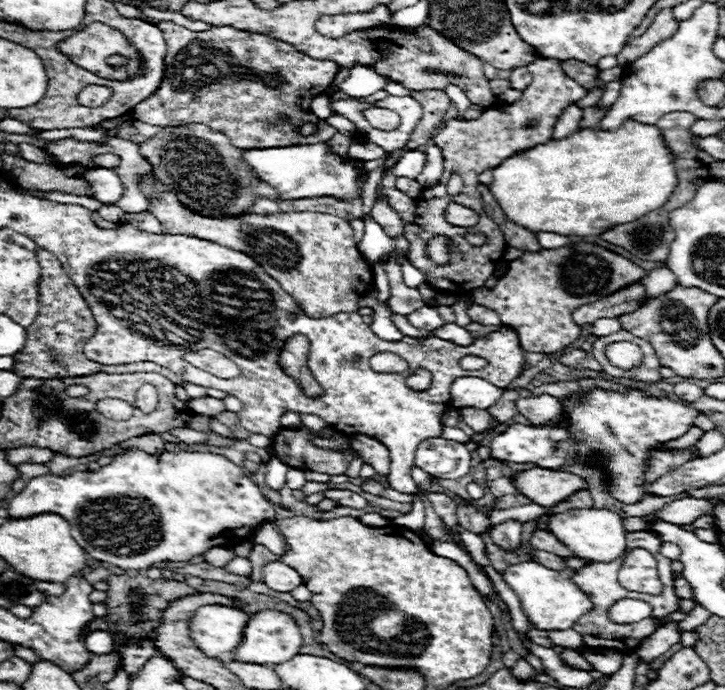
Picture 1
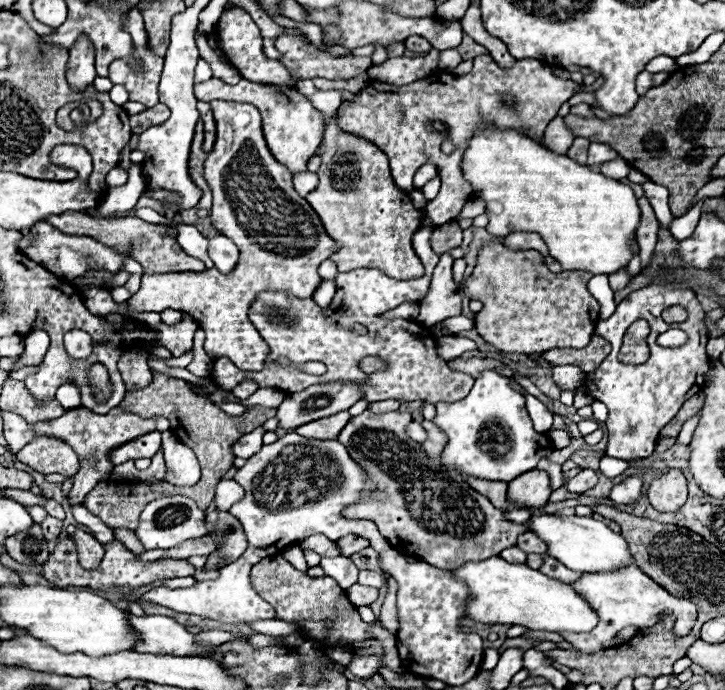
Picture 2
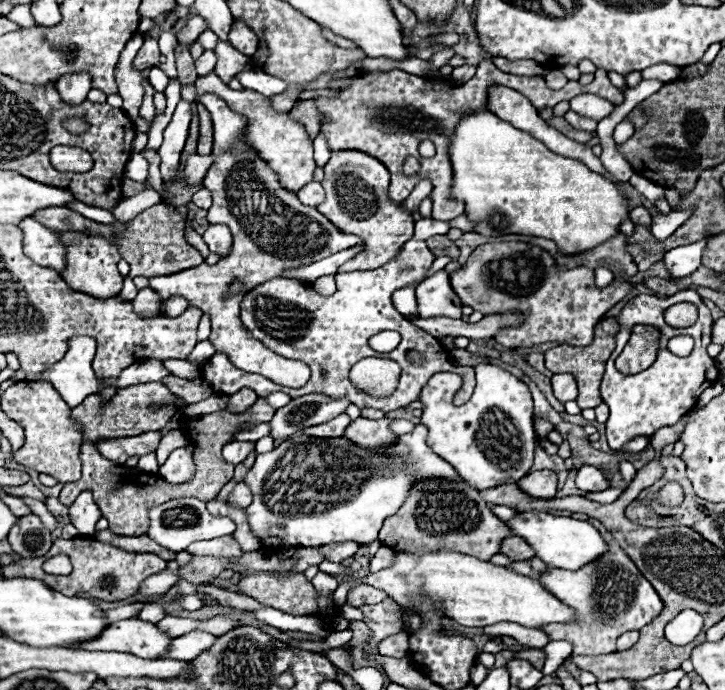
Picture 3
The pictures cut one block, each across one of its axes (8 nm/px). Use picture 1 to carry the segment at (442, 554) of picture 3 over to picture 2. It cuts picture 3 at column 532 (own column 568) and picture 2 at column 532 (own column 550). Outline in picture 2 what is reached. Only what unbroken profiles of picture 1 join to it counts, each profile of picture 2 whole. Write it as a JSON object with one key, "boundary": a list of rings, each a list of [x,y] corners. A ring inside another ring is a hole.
{"boundary":[[[494,556],[480,562],[466,562],[452,570],[452,574],[468,586],[472,598],[466,604],[466,618],[476,622],[518,624],[528,630],[546,632],[590,632],[598,624],[596,612],[592,612],[588,602],[576,596],[568,584],[548,578],[540,570],[532,570],[526,564],[510,564],[500,556]]]}

